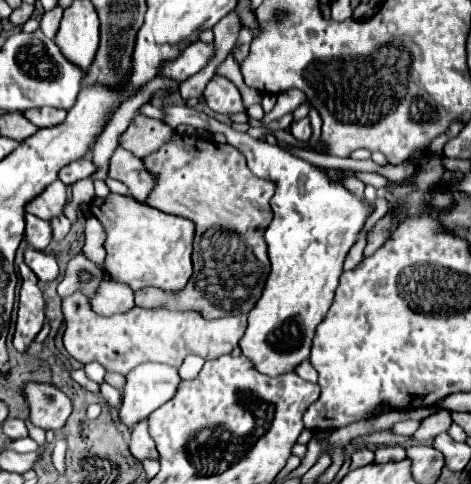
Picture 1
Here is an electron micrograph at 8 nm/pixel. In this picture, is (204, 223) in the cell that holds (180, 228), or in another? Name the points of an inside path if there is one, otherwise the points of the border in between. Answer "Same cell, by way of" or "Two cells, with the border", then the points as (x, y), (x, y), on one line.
Two cells, with the border (187, 283), (193, 271), (192, 243), (195, 235), (195, 225), (188, 218), (161, 212), (161, 210), (147, 206), (144, 203)

